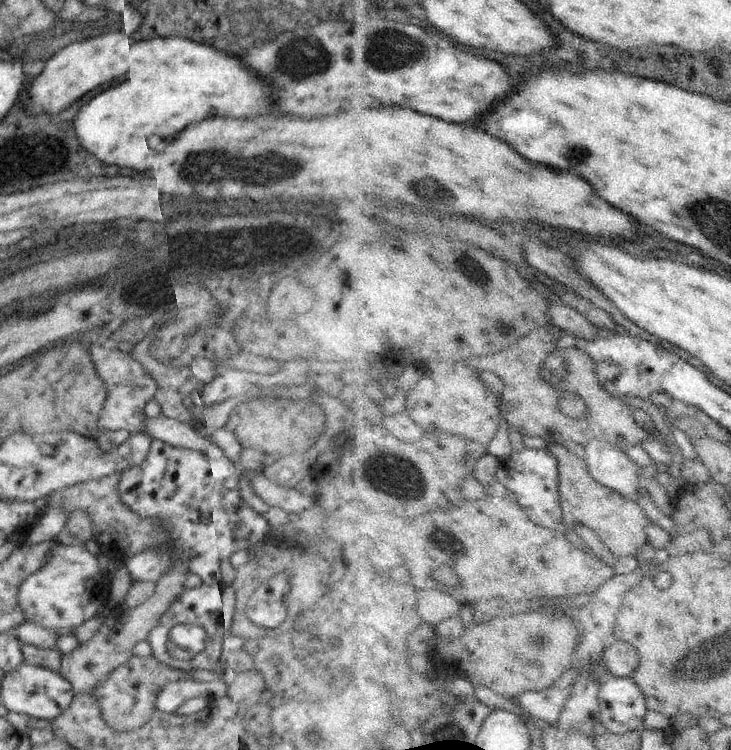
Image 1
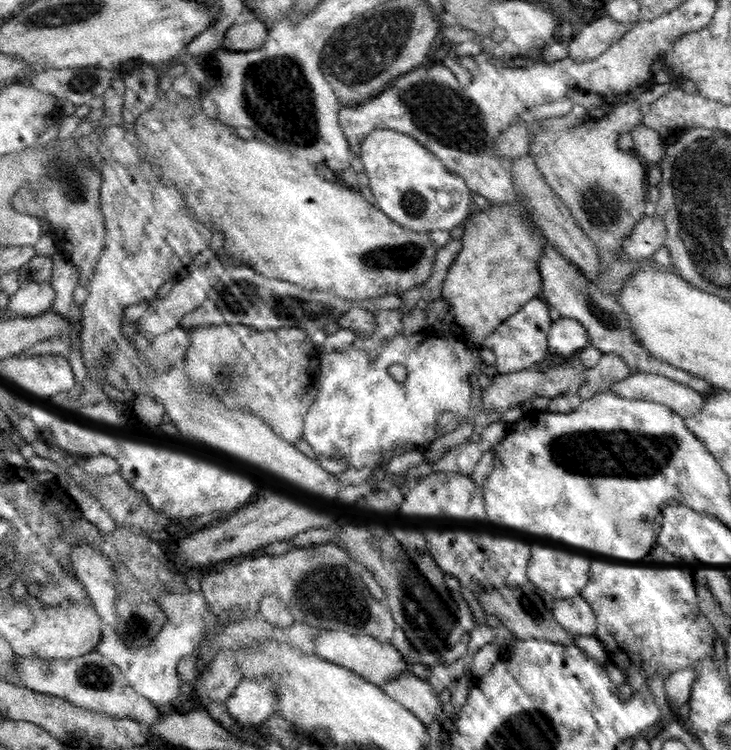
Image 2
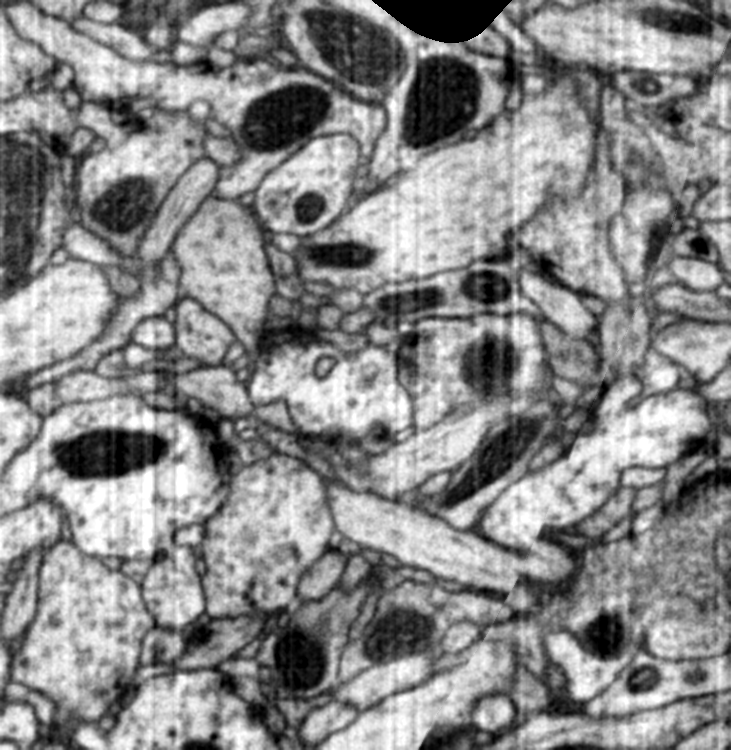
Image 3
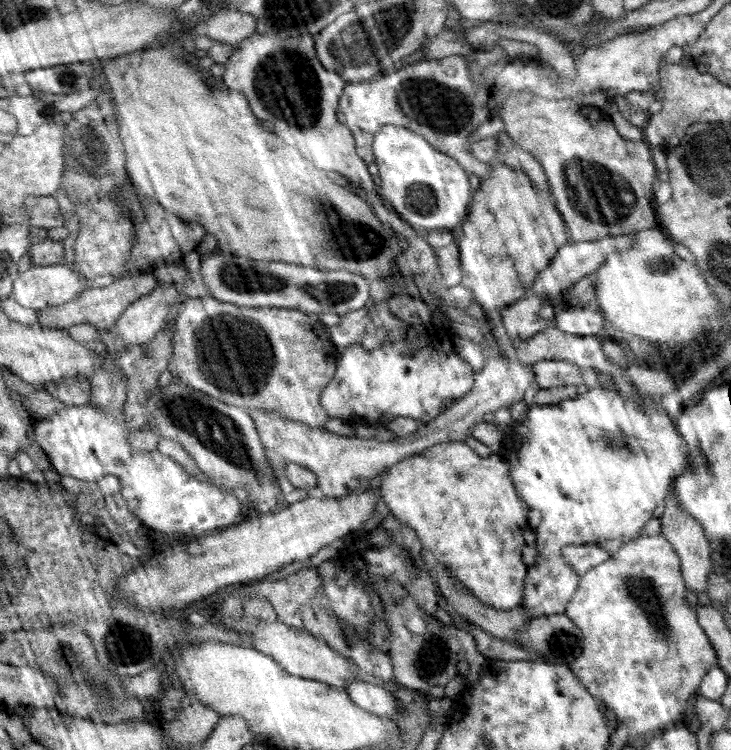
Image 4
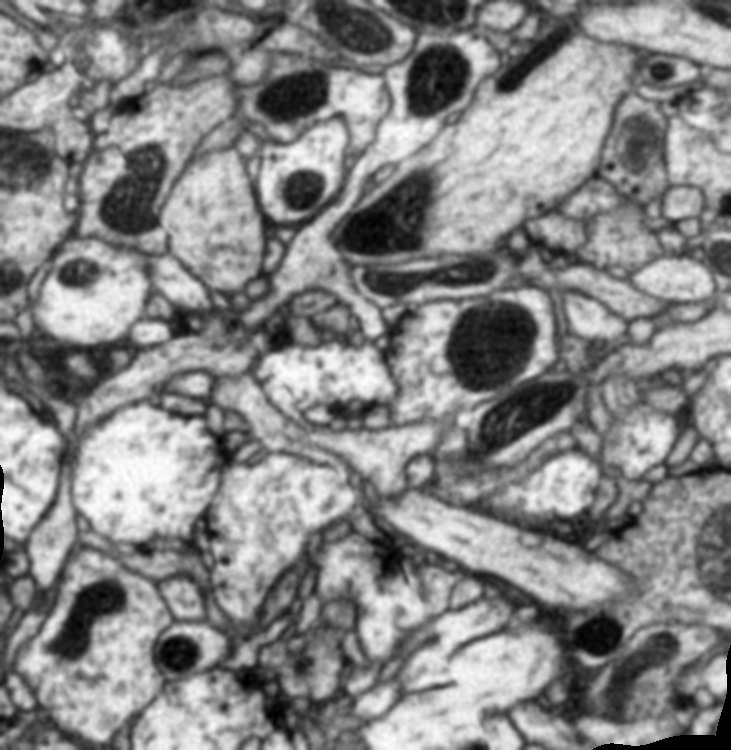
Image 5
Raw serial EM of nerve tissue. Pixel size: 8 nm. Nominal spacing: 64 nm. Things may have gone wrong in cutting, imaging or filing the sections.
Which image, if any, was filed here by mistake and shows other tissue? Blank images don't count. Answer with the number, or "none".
1

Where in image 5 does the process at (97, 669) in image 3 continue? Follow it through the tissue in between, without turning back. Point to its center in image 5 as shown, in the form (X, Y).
(93, 665)

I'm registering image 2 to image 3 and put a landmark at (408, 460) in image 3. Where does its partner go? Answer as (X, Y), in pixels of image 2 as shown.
(309, 480)

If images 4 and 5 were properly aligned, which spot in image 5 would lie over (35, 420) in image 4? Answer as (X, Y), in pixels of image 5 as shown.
(689, 411)

